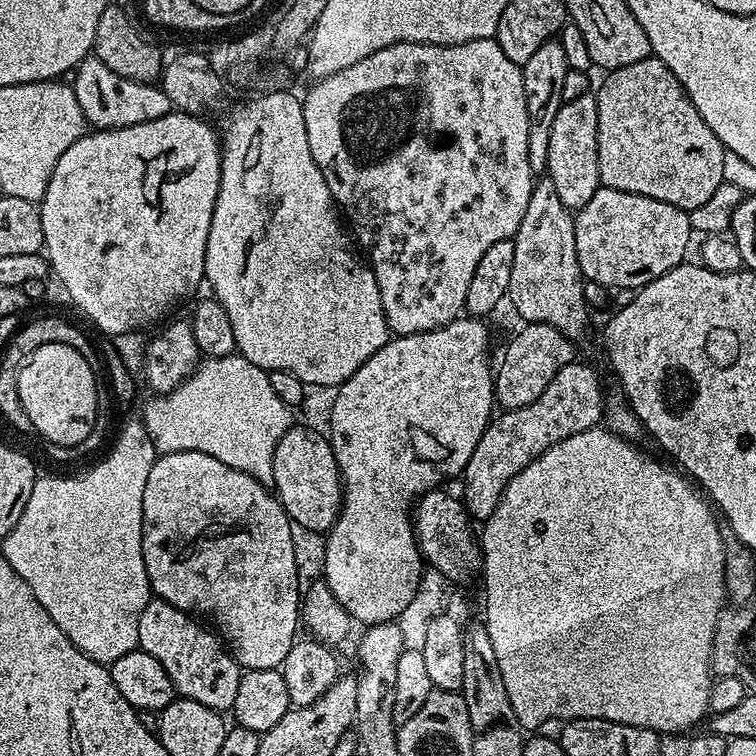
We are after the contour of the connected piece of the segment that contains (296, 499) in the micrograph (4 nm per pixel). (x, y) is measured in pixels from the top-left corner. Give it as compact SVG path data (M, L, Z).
M293 426L286 434L282 434L282 438L278 438L278 446L274 446L274 478L271 487L293 525L306 526L306 530L314 530L321 534L331 530L340 517L342 485L332 442L327 435L323 431L315 432L312 428L299 428L299 426Z

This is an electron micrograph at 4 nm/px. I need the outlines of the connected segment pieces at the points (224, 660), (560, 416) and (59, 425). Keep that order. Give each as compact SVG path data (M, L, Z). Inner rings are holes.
M157 600L148 601L146 610L142 610L142 618L138 618L139 651L150 654L162 662L162 670L170 674L170 682L174 682L177 693L183 699L202 702L202 706L210 706L221 714L227 713L234 706L234 698L238 695L238 682L242 669L232 657L231 651L222 643L221 637L215 631L203 628L197 617L170 606L170 602Z
M573 362L562 366L562 370L558 370L558 374L554 374L550 386L546 386L546 390L542 390L542 394L538 394L538 398L534 398L534 402L530 402L530 406L501 411L489 423L482 438L478 438L478 446L474 446L474 454L470 454L470 462L466 462L462 473L462 481L464 480L462 499L469 517L476 522L488 520L490 514L494 514L508 483L522 470L526 470L526 466L530 466L530 462L534 462L546 450L550 450L550 446L570 438L570 434L578 434L582 430L597 427L604 419L605 403L606 388L600 385L599 374L588 364Z
M69 344L38 346L20 367L18 398L32 423L32 432L60 448L76 448L92 436L100 396L96 393L97 369L87 356Z

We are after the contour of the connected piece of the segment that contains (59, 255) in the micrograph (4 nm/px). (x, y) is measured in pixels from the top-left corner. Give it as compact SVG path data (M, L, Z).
M170 111L162 118L154 118L150 122L138 122L138 126L125 128L105 128L92 130L80 136L62 158L58 158L58 166L54 166L50 182L46 186L46 194L39 201L38 207L42 218L42 234L44 235L43 251L51 275L60 279L68 296L105 332L108 336L124 336L127 332L136 332L155 320L160 320L183 296L188 296L199 284L205 283L204 267L206 266L206 238L210 238L210 222L214 218L214 202L220 189L220 158L222 140L210 125L199 115L190 112Z

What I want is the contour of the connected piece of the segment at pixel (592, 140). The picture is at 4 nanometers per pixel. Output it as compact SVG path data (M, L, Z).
M591 91L582 94L582 98L564 101L558 114L554 114L546 179L554 182L554 190L558 198L562 198L562 206L570 210L586 206L602 186L598 174L598 102Z

